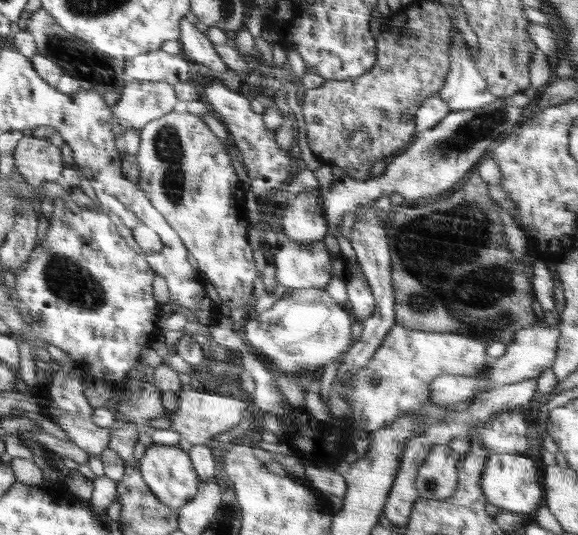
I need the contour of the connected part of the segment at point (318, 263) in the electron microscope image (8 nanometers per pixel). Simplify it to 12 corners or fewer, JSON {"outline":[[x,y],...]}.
{"outline":[[282,241],[278,285],[321,288],[331,281],[323,243]]}

